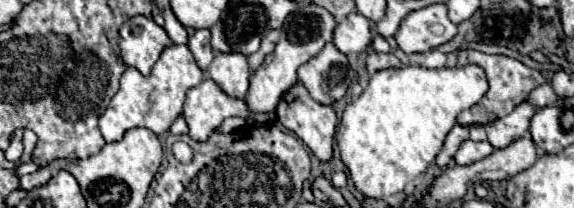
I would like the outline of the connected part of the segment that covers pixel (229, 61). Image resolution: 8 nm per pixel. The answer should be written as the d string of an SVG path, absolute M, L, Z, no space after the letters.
M216 53L208 67L208 75L228 95L244 99L250 83L248 61L240 53Z

